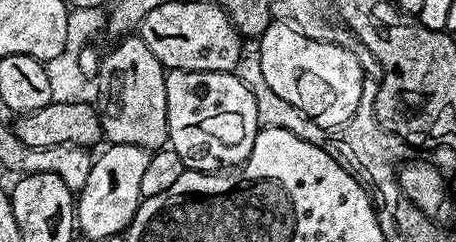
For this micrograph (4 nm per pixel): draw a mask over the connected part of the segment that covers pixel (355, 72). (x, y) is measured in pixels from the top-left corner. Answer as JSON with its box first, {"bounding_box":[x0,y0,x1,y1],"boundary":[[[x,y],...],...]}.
{"bounding_box":[257,19,367,130],"boundary":[[[281,19],[272,20],[257,43],[261,74],[269,88],[293,108],[316,120],[321,128],[340,130],[360,112],[367,81],[361,64],[350,50],[331,42],[309,39]]]}

